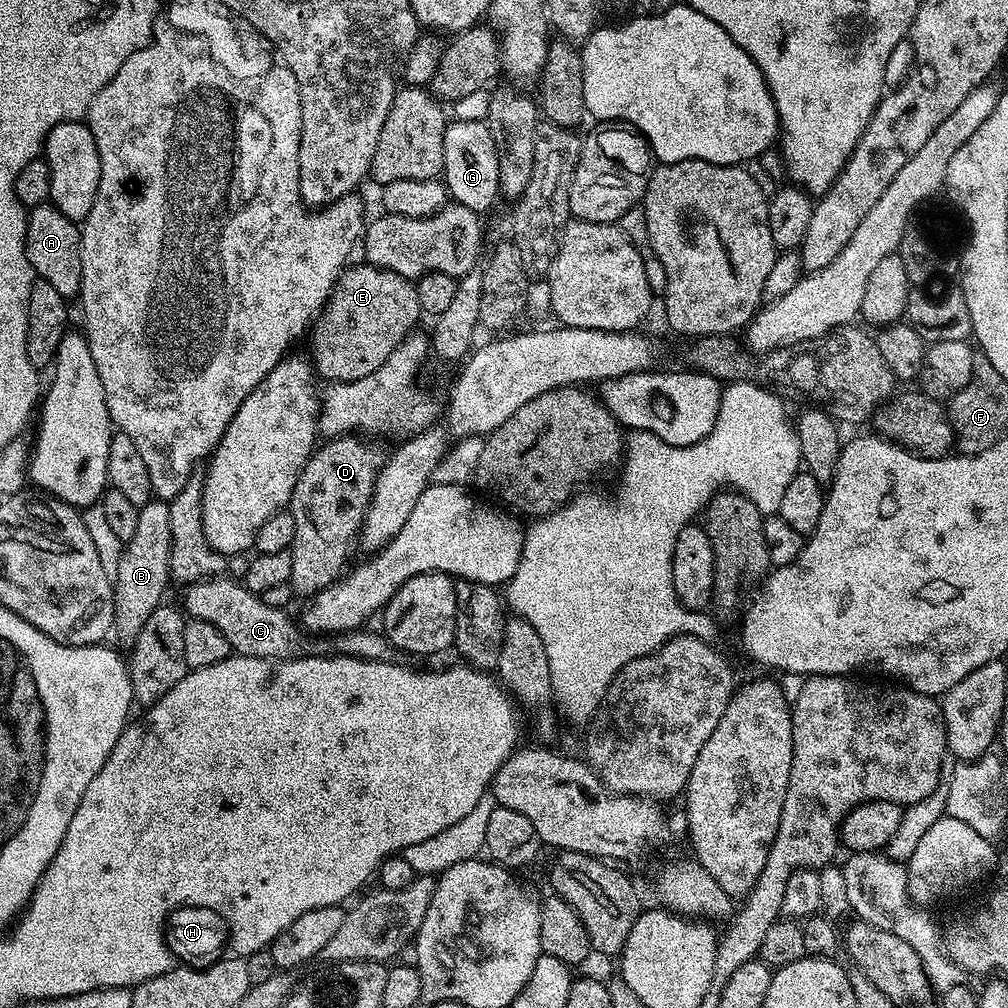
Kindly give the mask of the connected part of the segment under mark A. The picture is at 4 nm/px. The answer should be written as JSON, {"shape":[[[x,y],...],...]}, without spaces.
{"shape":[[[39,204],[28,212],[28,225],[24,239],[26,258],[30,262],[33,273],[39,279],[50,282],[58,294],[65,298],[76,298],[80,294],[82,282],[82,258],[80,257],[80,228],[77,221],[66,218],[52,205]]]}

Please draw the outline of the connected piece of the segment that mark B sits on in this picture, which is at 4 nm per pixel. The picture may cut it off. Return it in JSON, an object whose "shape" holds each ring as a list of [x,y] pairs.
{"shape":[[[154,498],[139,509],[138,527],[134,530],[134,538],[130,538],[124,545],[112,589],[112,601],[116,607],[114,628],[117,633],[120,631],[125,642],[135,640],[146,618],[150,618],[150,614],[154,614],[154,610],[160,607],[165,599],[164,591],[170,585],[172,534],[168,505],[165,501]]]}

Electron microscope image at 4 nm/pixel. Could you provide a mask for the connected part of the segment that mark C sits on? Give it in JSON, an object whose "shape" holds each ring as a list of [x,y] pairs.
{"shape":[[[222,575],[211,580],[199,580],[196,584],[187,585],[183,592],[183,611],[193,620],[218,626],[218,630],[226,634],[226,642],[230,642],[235,655],[267,660],[291,660],[306,651],[315,655],[325,655],[329,651],[329,641],[324,638],[315,639],[317,641],[306,648],[307,637],[297,621],[295,624],[283,608],[266,606],[264,600],[257,593],[245,588],[239,579]]]}

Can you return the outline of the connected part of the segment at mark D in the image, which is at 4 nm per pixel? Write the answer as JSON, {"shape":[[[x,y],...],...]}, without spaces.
{"shape":[[[356,434],[338,436],[321,443],[306,462],[302,474],[292,491],[290,511],[294,518],[294,542],[290,549],[292,557],[292,569],[288,583],[292,585],[292,591],[297,597],[311,598],[335,584],[344,571],[344,563],[348,555],[358,544],[360,528],[364,525],[364,519],[368,508],[372,504],[374,486],[381,468],[386,461],[385,453],[380,453],[376,444],[367,444],[367,439]]]}

